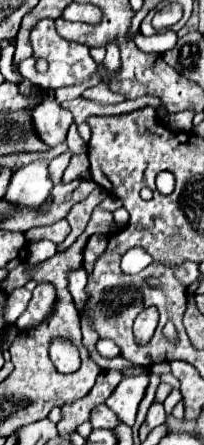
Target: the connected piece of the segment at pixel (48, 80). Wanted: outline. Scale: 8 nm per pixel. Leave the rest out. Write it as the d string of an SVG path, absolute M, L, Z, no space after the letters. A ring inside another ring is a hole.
M39 20L35 24L35 28L31 30L31 46L33 46L33 56L27 60L19 62L19 72L25 80L29 80L33 86L41 88L41 90L57 90L63 86L71 86L71 84L81 84L83 80L91 78L91 74L95 72L97 64L93 62L93 58L89 56L89 48L83 44L75 44L69 42L65 38L61 38L55 30L55 20ZM37 58L47 58L49 62L49 70L45 74L35 70L35 60Z

